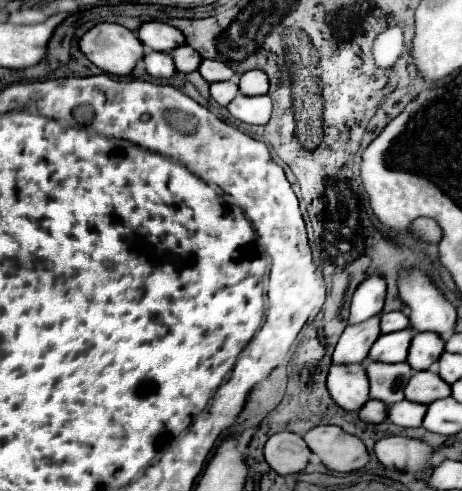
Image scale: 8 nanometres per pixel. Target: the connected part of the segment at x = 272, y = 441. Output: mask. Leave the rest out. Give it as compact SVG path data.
M293 432L273 434L265 444L265 460L277 474L297 474L305 470L311 450L305 440Z

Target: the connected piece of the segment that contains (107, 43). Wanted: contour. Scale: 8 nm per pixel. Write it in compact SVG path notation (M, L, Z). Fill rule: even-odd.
M103 22L87 30L79 40L79 50L103 72L129 76L143 56L143 44L137 34L121 24Z

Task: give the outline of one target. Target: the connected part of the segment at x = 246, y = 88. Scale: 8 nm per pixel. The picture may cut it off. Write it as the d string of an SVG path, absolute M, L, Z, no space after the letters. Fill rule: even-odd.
M249 70L239 80L239 92L245 96L267 94L267 90L269 90L269 78L261 70Z

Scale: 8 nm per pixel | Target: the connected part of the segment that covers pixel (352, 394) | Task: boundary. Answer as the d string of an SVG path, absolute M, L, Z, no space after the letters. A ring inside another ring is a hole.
M331 364L327 390L341 408L359 410L369 400L369 378L363 364Z

